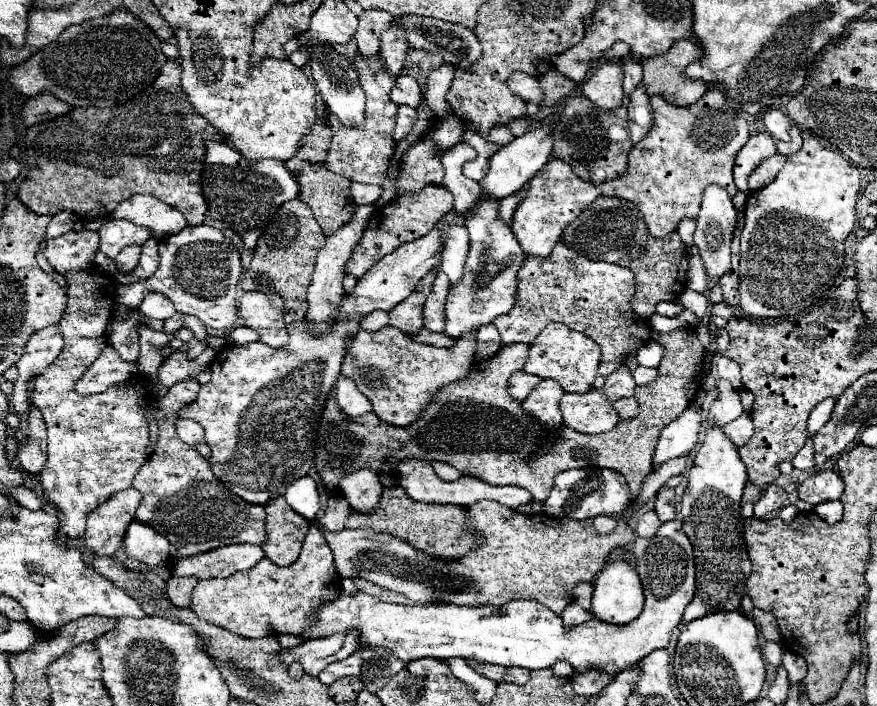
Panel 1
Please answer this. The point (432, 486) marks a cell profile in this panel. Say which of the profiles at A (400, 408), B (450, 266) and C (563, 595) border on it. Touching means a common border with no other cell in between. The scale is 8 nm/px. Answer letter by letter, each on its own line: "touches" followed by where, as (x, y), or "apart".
A: apart
B: apart
C: touches (492, 500)

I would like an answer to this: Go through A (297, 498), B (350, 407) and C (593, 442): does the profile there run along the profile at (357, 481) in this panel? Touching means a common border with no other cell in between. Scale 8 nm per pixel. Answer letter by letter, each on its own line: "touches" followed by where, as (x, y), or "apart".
A: apart
B: apart
C: touches (355, 471)

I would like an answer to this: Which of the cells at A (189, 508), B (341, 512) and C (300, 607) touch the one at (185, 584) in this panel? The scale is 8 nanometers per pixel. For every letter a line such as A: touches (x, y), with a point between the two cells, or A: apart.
A: apart
B: apart
C: touches (191, 593)

